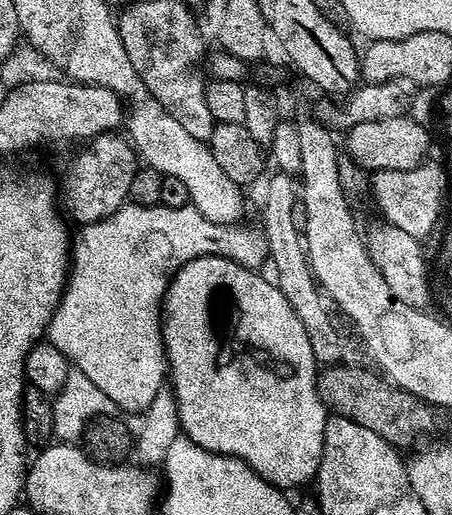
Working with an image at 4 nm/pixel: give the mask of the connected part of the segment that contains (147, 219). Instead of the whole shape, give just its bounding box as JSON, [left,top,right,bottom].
[47,202,268,414]

